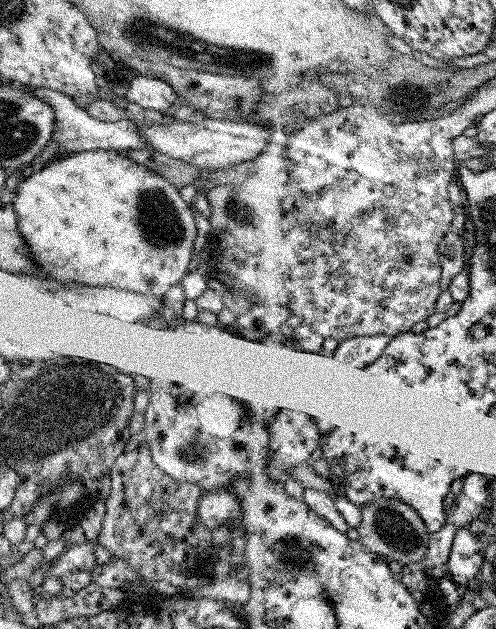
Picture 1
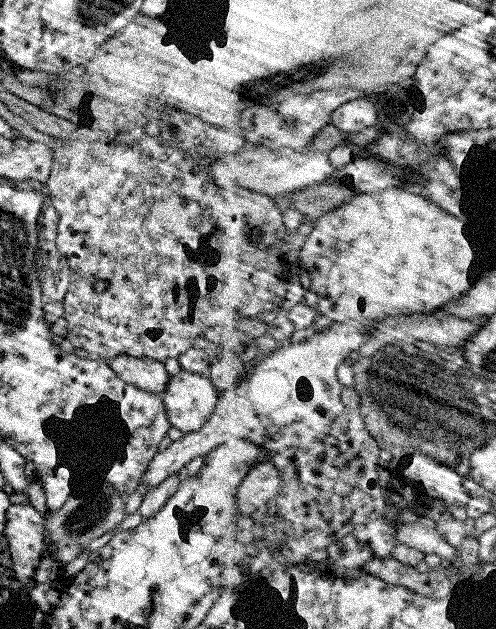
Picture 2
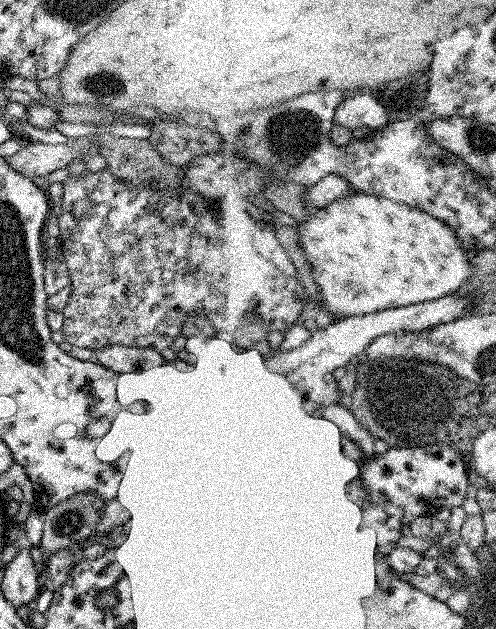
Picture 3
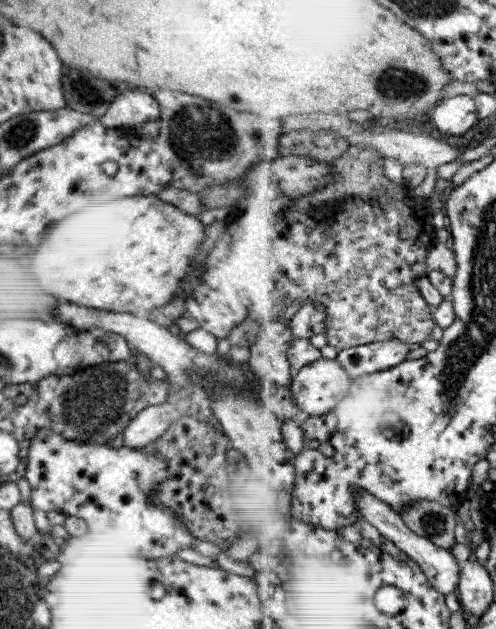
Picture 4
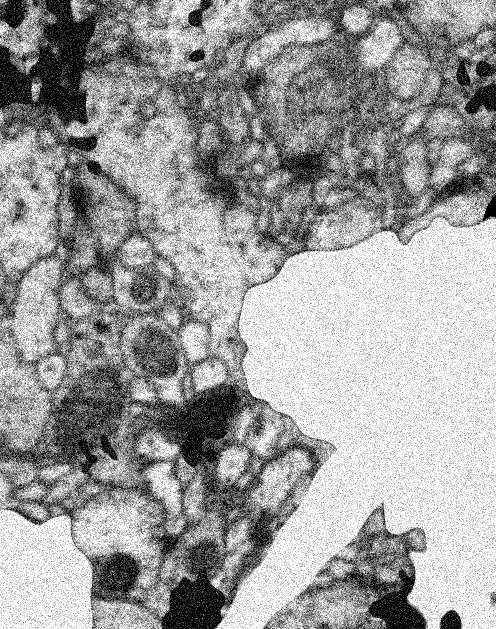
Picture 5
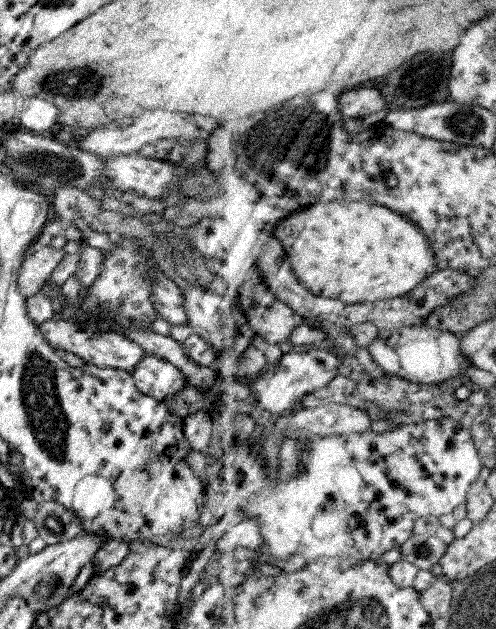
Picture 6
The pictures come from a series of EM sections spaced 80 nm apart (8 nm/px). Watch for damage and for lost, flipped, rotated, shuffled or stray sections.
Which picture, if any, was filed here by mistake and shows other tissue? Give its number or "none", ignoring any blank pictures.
5

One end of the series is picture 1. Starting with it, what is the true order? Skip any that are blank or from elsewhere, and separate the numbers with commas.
1, 2, 3, 4, 6

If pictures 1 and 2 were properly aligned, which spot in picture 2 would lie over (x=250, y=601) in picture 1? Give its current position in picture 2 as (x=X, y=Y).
(x=236, y=574)

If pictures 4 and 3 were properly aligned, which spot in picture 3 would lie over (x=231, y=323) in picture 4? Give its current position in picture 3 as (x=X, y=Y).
(x=264, y=323)

